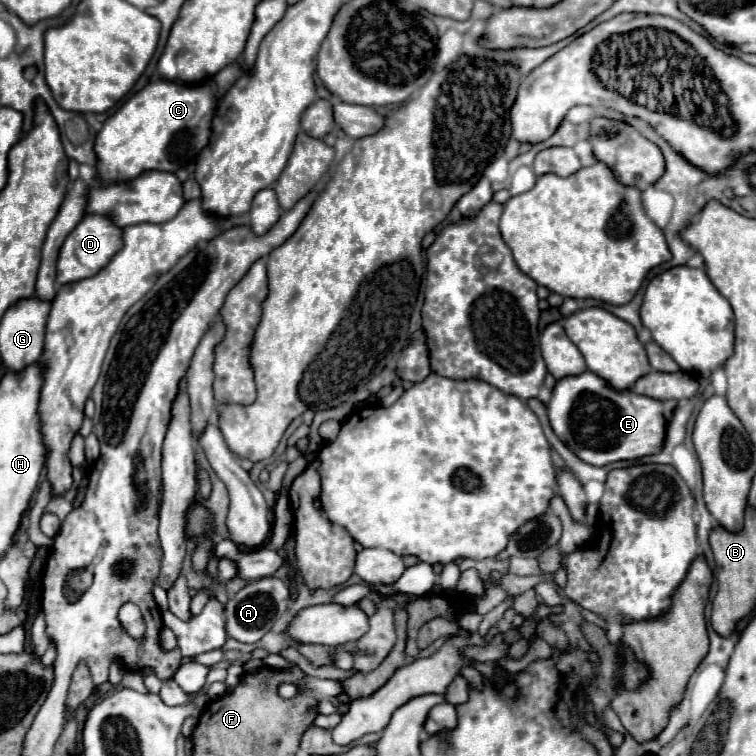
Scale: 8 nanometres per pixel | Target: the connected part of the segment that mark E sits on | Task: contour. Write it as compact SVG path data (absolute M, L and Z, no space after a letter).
M589 370L557 380L547 412L557 438L571 448L575 456L593 466L655 454L661 450L665 438L665 418L659 400L631 390L619 392Z

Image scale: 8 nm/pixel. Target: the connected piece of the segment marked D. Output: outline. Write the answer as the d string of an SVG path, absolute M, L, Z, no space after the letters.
M85 216L67 236L57 258L57 282L69 284L97 274L121 248L121 228L113 226L107 216Z

